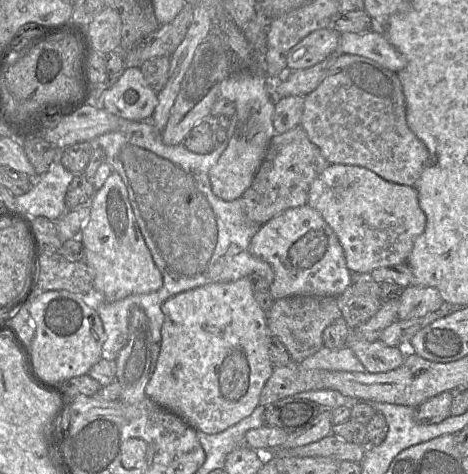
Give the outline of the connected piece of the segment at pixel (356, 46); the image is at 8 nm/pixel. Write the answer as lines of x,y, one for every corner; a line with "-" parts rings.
381,30
340,34
336,53
371,59
395,73
407,64
405,57
391,45

